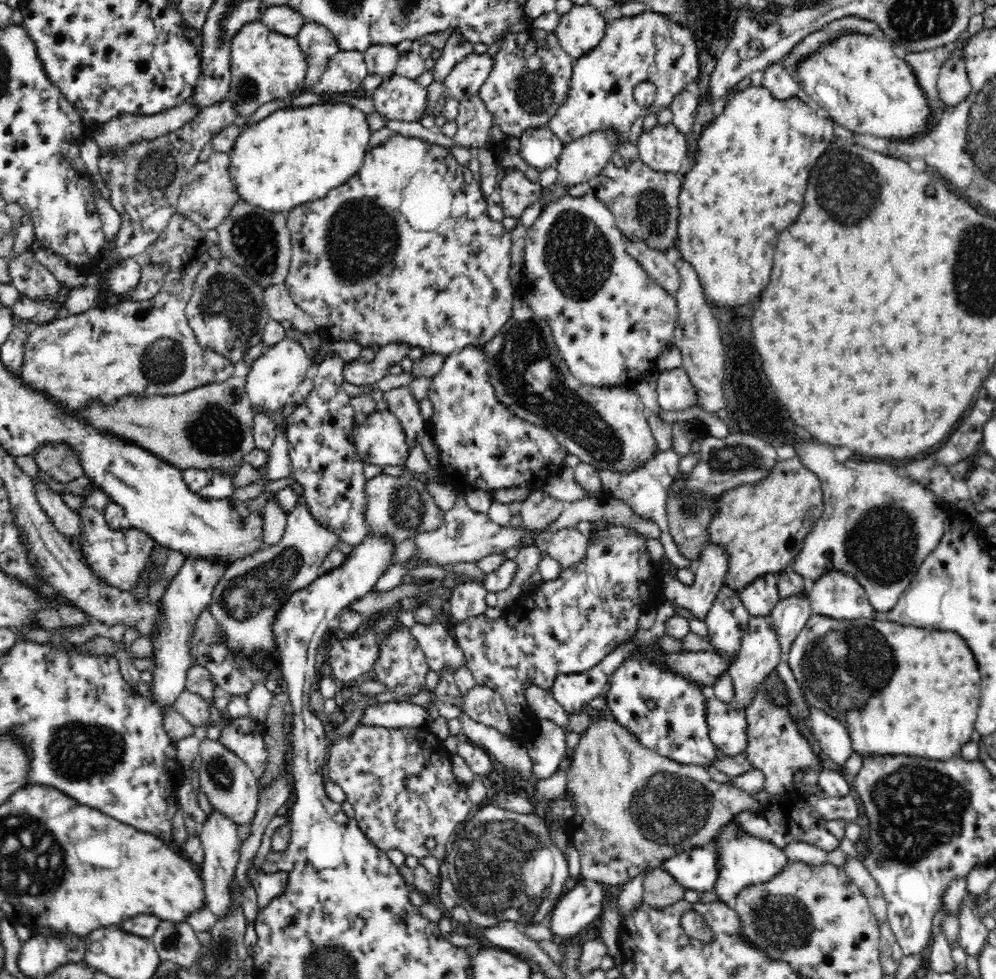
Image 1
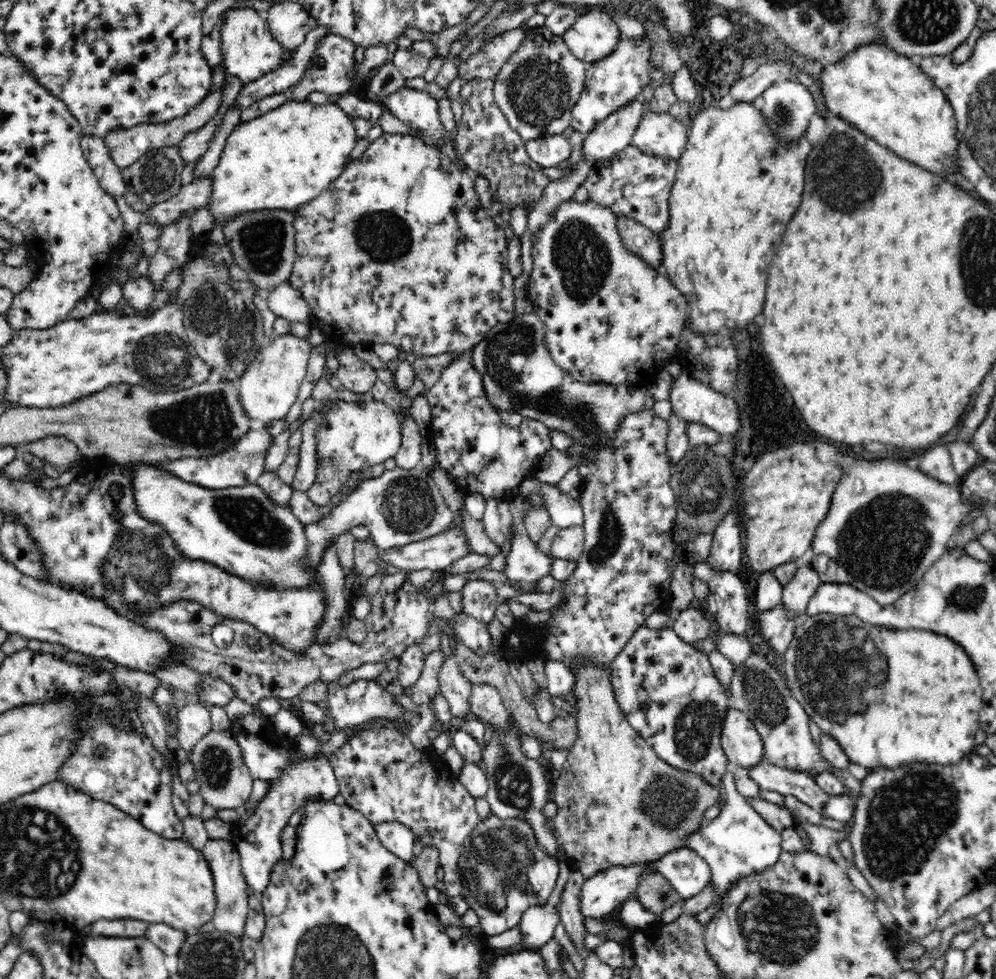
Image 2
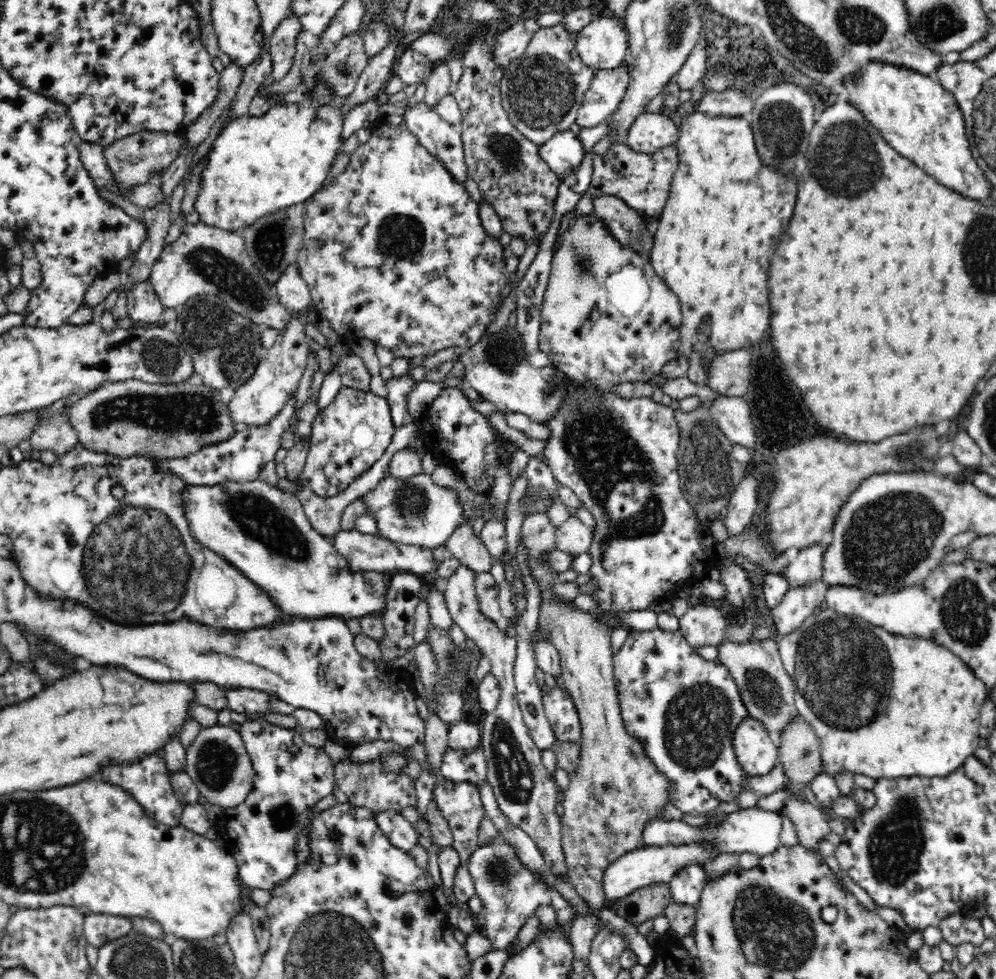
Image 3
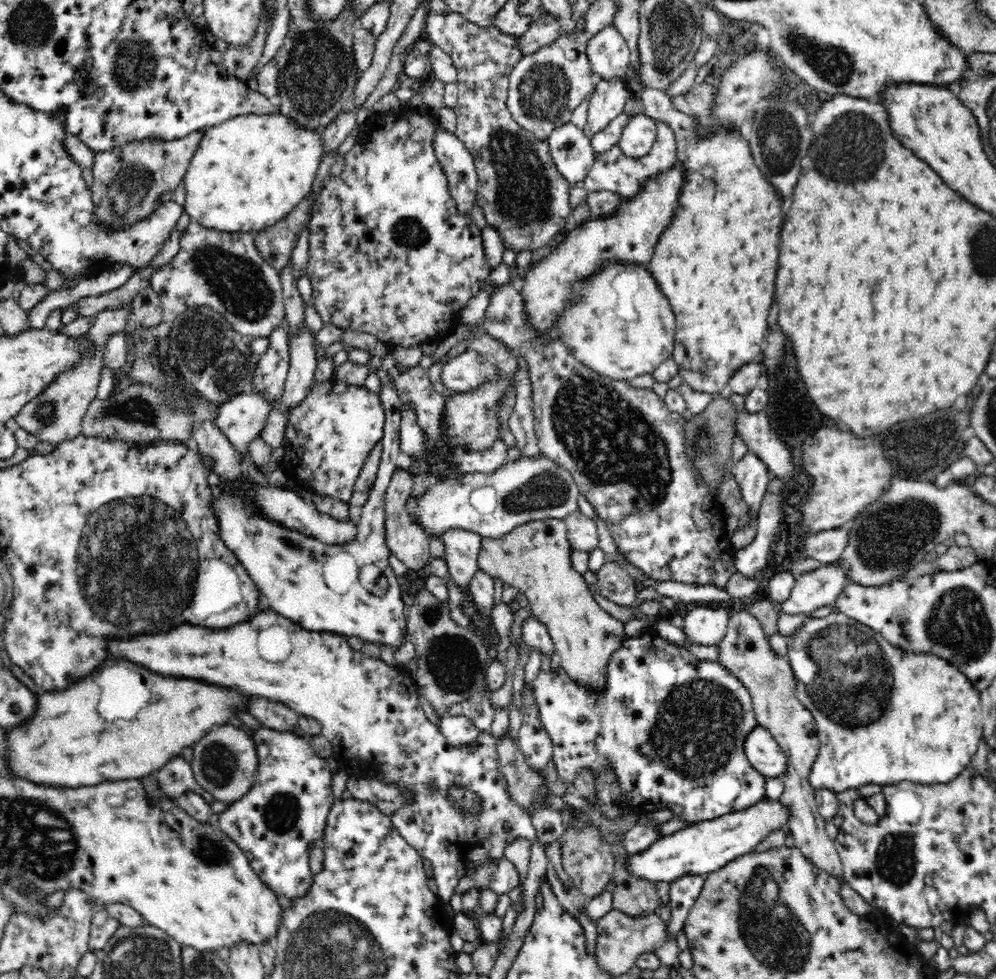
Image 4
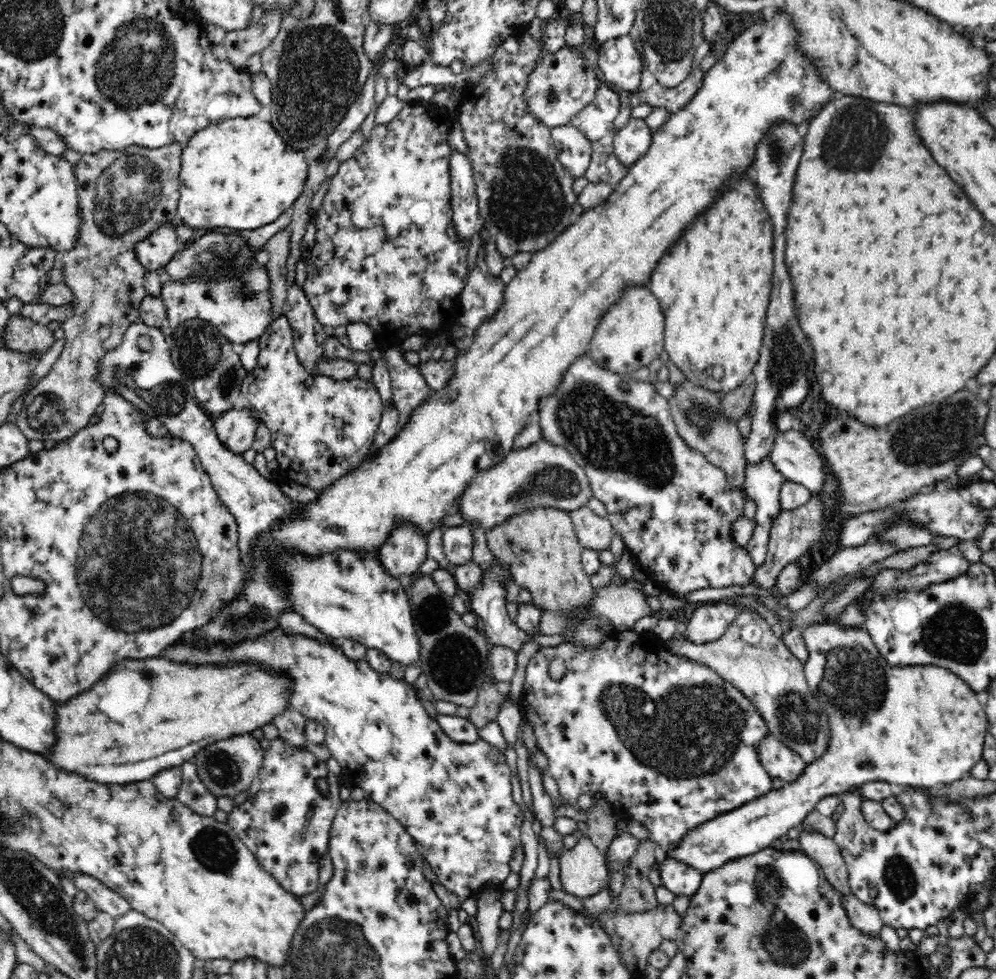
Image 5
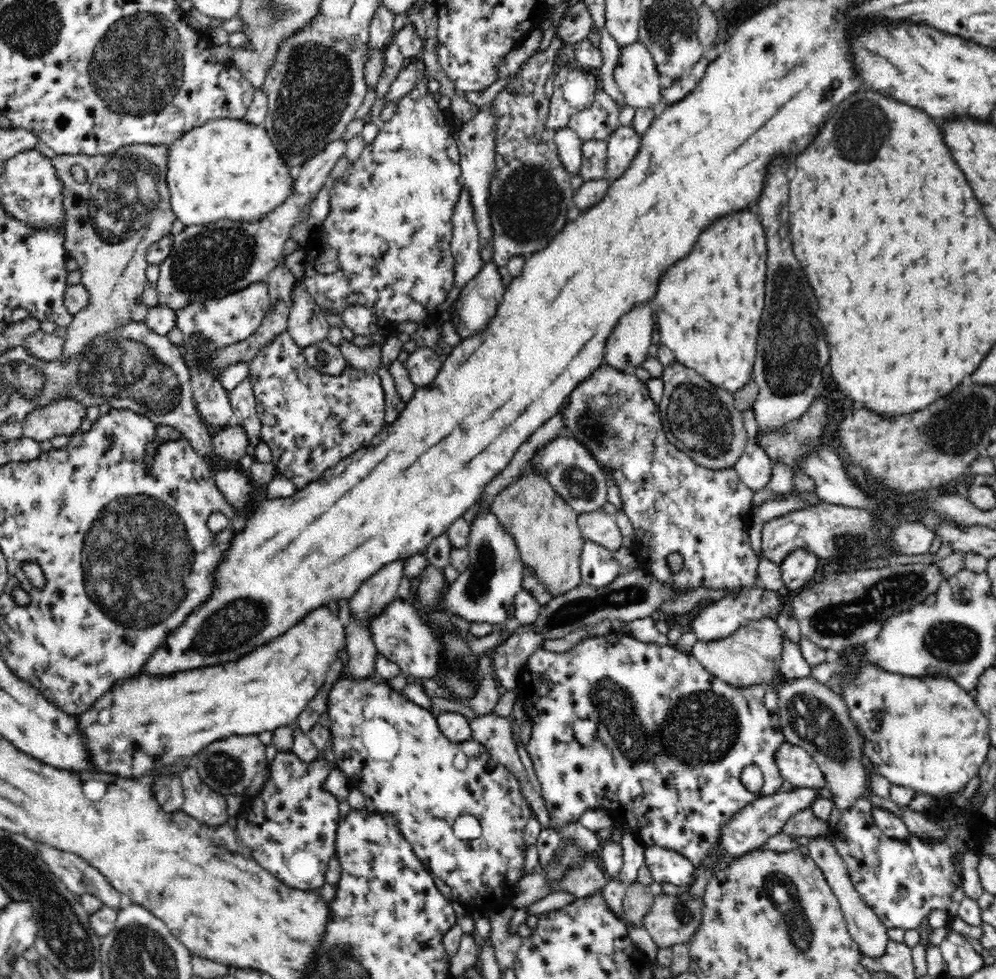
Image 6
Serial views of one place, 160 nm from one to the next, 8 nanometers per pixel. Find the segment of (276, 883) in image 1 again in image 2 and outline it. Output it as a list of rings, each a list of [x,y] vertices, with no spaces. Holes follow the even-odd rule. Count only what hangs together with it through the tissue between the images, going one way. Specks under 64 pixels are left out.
[[[248,713],[232,723],[232,730],[250,774],[255,779],[268,782],[268,792],[256,806],[254,814],[250,814],[244,822],[237,822],[232,826],[230,839],[239,855],[247,885],[260,896],[268,886],[272,868],[284,860],[282,832],[288,826],[290,818],[300,812],[306,802],[332,801],[339,794],[339,784],[326,756],[306,756],[302,760],[294,760],[296,748],[292,737],[274,731],[267,717],[258,718],[256,714]]]

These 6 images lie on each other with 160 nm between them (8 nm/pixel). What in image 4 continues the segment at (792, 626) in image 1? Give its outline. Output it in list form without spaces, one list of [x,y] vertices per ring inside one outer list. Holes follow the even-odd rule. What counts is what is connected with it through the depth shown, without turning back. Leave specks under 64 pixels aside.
[[[846,525],[809,534],[804,540],[803,558],[812,558],[821,563],[840,560],[848,546],[848,536],[850,529]]]

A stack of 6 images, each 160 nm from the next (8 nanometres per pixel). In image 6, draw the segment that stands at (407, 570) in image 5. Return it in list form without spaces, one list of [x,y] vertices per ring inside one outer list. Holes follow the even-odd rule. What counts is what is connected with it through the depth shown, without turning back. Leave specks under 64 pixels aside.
[[[394,561],[374,574],[365,584],[346,602],[347,612],[347,644],[346,654],[348,661],[345,670],[346,675],[352,680],[368,680],[376,673],[376,658],[378,649],[374,643],[374,634],[371,625],[379,618],[384,610],[388,609],[397,600],[397,591],[400,581],[404,577],[404,561]]]

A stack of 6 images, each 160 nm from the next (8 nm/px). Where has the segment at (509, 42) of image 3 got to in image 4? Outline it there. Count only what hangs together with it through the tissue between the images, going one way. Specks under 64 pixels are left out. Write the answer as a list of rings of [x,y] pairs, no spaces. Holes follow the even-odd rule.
[[[540,12],[528,32],[518,37],[518,43],[524,55],[531,55],[542,47],[553,46],[561,33],[560,25],[554,16],[547,12]]]

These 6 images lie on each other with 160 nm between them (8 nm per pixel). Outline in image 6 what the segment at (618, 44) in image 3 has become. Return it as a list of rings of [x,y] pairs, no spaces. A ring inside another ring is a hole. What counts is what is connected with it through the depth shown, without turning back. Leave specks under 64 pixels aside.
[[[640,42],[620,48],[620,57],[616,68],[613,70],[615,82],[624,95],[627,106],[636,110],[638,108],[652,108],[657,113],[666,106],[663,90],[666,80],[661,77],[654,63],[652,53]]]

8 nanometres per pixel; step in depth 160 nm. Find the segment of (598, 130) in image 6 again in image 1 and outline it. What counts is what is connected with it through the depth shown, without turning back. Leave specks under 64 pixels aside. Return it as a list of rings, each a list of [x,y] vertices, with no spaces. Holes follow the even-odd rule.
[[[658,12],[612,20],[598,47],[575,60],[568,99],[547,127],[565,145],[594,129],[614,129],[620,131],[622,145],[628,141],[630,127],[636,119],[669,108],[674,96],[690,84],[696,84],[699,76],[699,47],[690,28]],[[641,82],[656,86],[654,100],[648,108],[642,108],[634,98],[634,88]]]

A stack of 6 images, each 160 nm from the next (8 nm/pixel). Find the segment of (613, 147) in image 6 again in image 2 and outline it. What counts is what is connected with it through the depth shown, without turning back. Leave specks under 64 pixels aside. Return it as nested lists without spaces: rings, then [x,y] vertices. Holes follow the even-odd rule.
[[[646,112],[633,134],[631,146],[654,156],[672,157],[675,161],[684,152],[688,129],[672,114]]]

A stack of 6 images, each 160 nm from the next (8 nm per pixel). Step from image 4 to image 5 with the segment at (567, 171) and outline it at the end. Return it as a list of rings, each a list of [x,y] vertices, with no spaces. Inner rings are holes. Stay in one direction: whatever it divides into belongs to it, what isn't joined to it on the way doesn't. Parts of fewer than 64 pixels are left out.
[[[570,124],[552,127],[551,135],[562,165],[574,178],[584,177],[591,159],[592,143]]]

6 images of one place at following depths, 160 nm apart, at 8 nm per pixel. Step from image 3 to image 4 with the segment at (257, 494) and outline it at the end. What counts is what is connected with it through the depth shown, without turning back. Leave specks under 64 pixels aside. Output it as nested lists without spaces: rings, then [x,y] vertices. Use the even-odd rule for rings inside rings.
[[[381,384],[379,399],[385,412],[383,426],[383,452],[382,460],[377,470],[377,477],[368,491],[366,502],[361,506],[361,518],[357,530],[350,542],[342,544],[324,544],[322,541],[299,532],[292,532],[287,528],[278,526],[265,518],[255,514],[253,506],[243,500],[243,484],[240,490],[237,484],[216,484],[218,498],[214,502],[214,509],[220,515],[220,527],[222,527],[222,539],[226,547],[234,551],[236,557],[243,562],[248,575],[258,588],[261,598],[272,611],[285,616],[298,624],[306,631],[318,633],[330,633],[342,635],[344,638],[356,637],[363,643],[371,643],[378,646],[389,646],[395,651],[408,640],[407,613],[409,600],[405,597],[403,580],[397,577],[388,562],[389,550],[385,541],[385,496],[386,490],[392,480],[396,468],[406,468],[409,464],[409,456],[400,448],[400,425],[403,404],[400,402],[397,390]],[[362,566],[374,566],[380,574],[384,574],[388,588],[382,596],[372,594],[360,584],[360,568]]]

